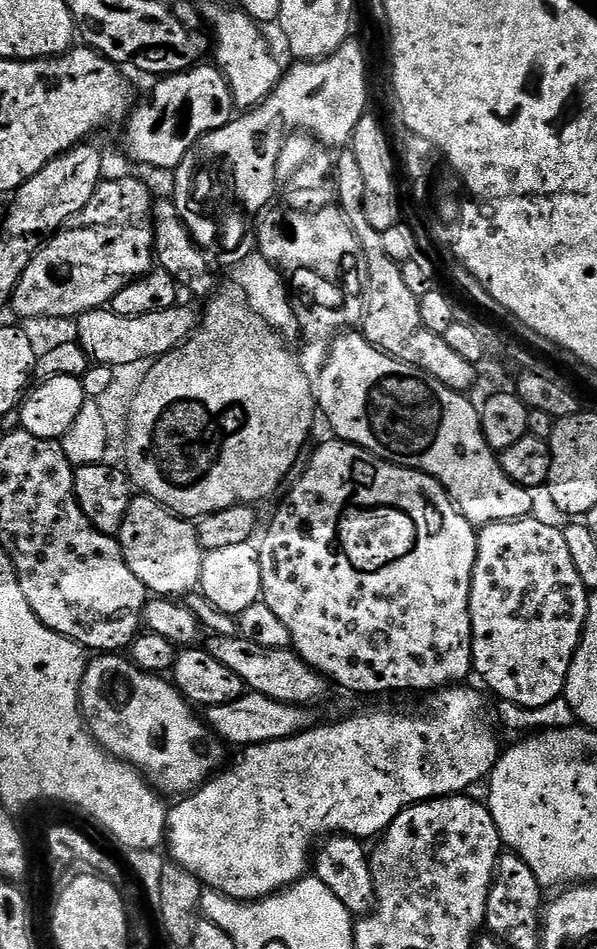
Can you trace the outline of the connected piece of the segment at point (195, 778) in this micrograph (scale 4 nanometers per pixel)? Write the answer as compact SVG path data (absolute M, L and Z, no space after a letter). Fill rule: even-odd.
M100 654L89 659L80 687L80 709L84 711L89 732L109 754L131 764L157 792L188 794L199 789L221 767L225 745L203 719L196 720L193 705L184 699L175 684L163 675L144 672L131 659L124 657L123 660L122 657L120 654Z

